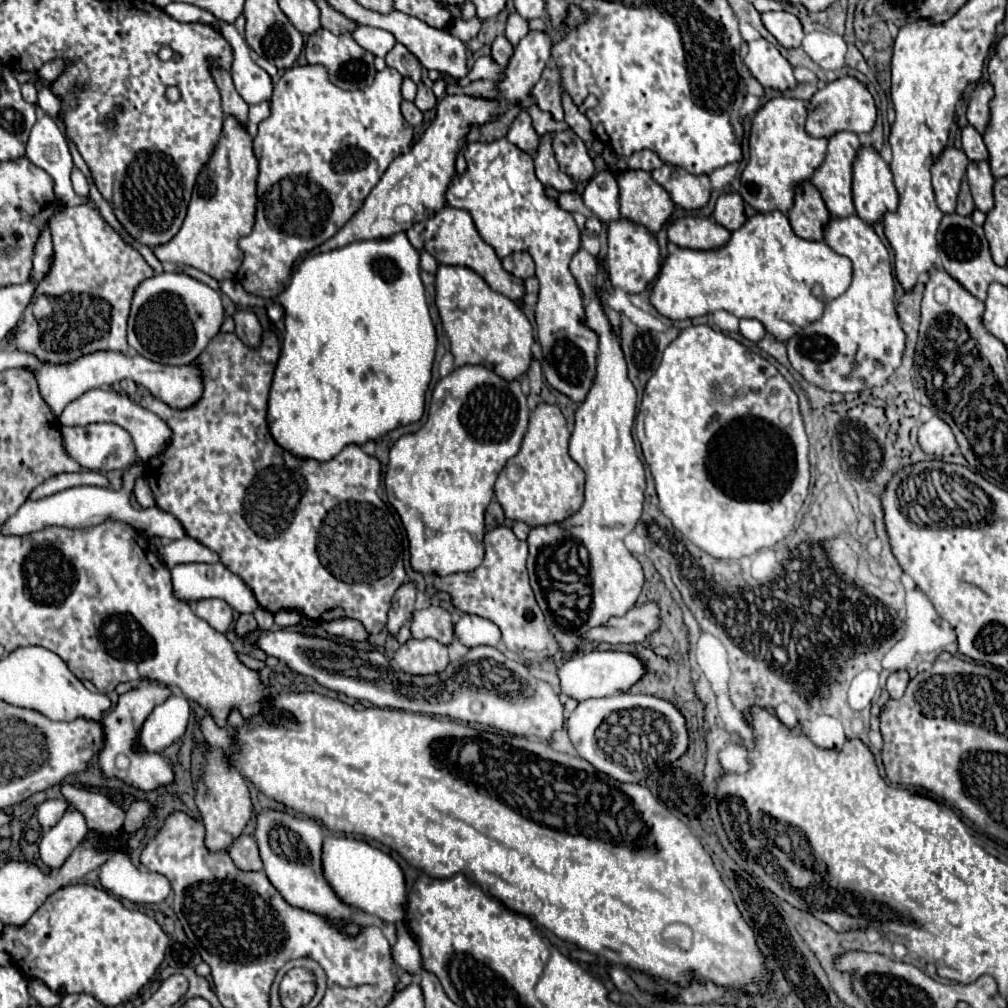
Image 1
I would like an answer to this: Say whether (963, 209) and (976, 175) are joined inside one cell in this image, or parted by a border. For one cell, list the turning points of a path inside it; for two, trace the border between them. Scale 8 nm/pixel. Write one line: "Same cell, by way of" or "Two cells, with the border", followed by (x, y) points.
Two cells, with the border (965, 179), (968, 181), (970, 192), (972, 198), (974, 199), (975, 209)

